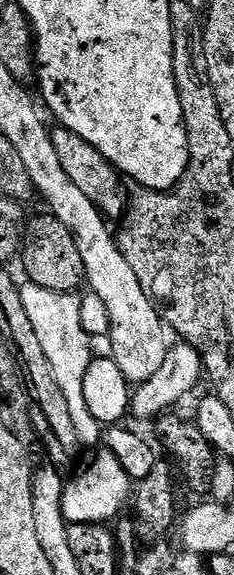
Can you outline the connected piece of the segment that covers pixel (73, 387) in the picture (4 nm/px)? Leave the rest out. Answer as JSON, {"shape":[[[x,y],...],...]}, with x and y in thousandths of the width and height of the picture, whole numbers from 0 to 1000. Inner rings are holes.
{"shape":[[[128,490],[85,499],[81,510],[90,525],[107,525],[107,541],[124,544],[124,560],[141,560],[141,576],[192,609],[192,623],[209,623],[209,637],[226,637],[244,671],[261,671],[261,685],[278,685],[278,706],[295,706],[295,727],[303,739],[321,743],[321,753],[359,774],[415,770],[432,741],[415,727],[397,727],[397,718],[363,699],[363,650],[397,617],[385,605],[389,584],[363,581],[363,567],[346,567],[342,517],[295,508],[192,504]]]}

